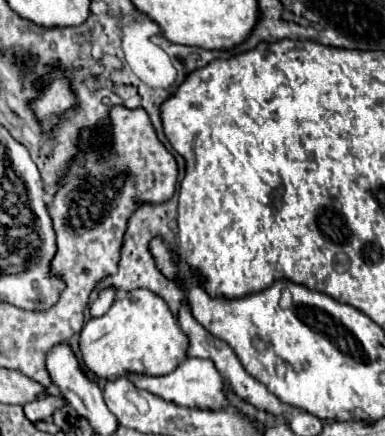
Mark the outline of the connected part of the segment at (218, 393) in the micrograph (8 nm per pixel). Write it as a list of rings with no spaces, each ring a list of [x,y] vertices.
[[[186,357],[172,373],[160,375],[160,377],[148,377],[148,375],[128,375],[128,379],[144,391],[150,391],[164,401],[172,401],[182,407],[192,407],[192,409],[228,409],[228,397],[224,391],[224,379],[218,373],[214,361],[210,359],[198,359],[198,357]]]

